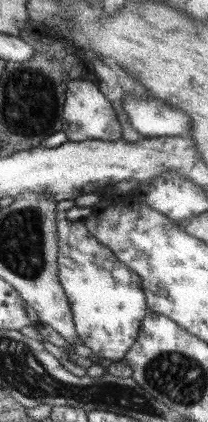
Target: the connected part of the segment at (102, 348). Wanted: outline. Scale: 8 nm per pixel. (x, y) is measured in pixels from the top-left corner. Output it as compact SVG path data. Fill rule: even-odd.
M58 219L57 269L61 285L70 302L73 321L81 344L88 347L96 357L111 361L123 361L128 350L139 336L141 322L149 308L141 287L141 278L131 271L114 253L104 246L88 229L84 220Z

